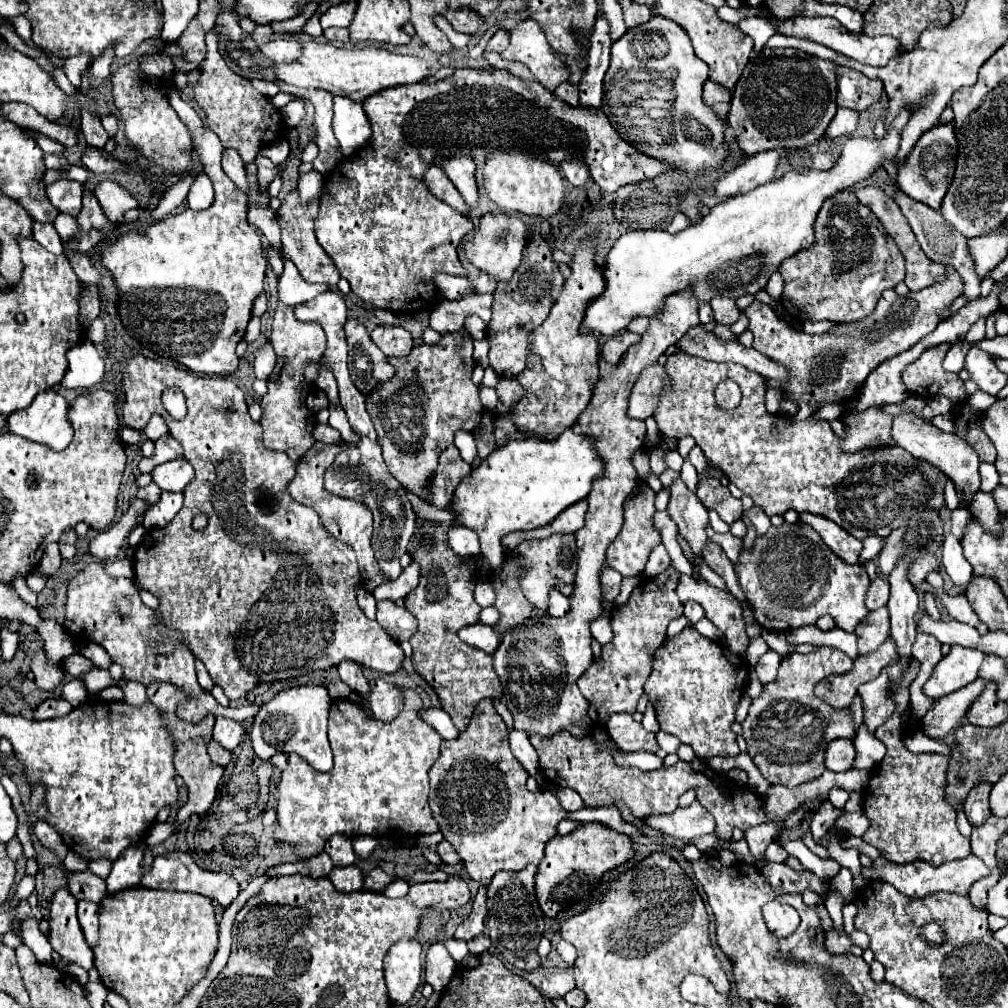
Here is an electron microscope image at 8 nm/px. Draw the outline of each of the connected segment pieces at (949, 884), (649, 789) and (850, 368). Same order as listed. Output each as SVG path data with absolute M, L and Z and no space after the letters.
M969 854L967 858L953 860L953 862L947 862L947 864L941 864L941 866L931 866L927 862L895 864L895 862L889 862L885 858L877 858L877 860L873 860L871 868L863 868L861 870L861 876L863 876L865 882L869 882L869 880L881 880L881 882L887 882L887 884L895 886L901 894L913 896L913 898L923 898L923 896L929 896L929 894L935 894L935 892L967 894L969 886L975 880L987 876L987 874L989 874L989 870L985 868L983 860L979 860L975 854Z
M557 732L553 736L529 736L533 748L539 754L539 764L545 778L553 786L567 786L579 792L587 808L613 806L617 800L623 800L637 818L647 814L669 814L675 812L677 800L689 788L695 788L697 800L715 816L717 830L715 836L729 840L733 828L747 830L751 826L769 822L765 812L765 798L757 794L747 784L733 786L725 774L719 774L709 768L707 760L693 758L691 762L677 762L671 768L659 768L653 772L643 772L637 768L621 768L613 764L613 756L607 750L599 750L591 736L577 740L569 732Z
M947 266L945 282L919 292L909 292L907 296L897 296L895 290L885 290L871 316L853 324L837 324L831 332L819 336L795 330L781 320L773 308L757 300L745 310L745 316L749 318L749 330L755 336L753 346L763 356L783 364L787 372L791 372L791 380L787 380L787 384L765 378L765 386L777 388L783 398L797 404L831 404L855 398L861 392L867 376L881 362L909 350L923 336L933 332L941 322L939 310L953 304L959 294L963 294L963 280L953 268Z

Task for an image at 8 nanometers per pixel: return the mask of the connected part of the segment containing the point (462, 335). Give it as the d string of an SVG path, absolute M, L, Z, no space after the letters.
M465 330L443 334L439 344L415 346L409 356L403 356L403 358L391 356L389 362L395 366L395 376L389 382L381 382L367 396L367 412L375 424L379 444L383 448L383 458L385 458L389 472L411 494L419 496L421 500L427 500L427 496L431 494L429 486L431 486L433 472L437 468L439 454L453 442L457 430L471 432L483 416L483 406L479 400L479 388L471 382L471 372L475 368L473 338Z

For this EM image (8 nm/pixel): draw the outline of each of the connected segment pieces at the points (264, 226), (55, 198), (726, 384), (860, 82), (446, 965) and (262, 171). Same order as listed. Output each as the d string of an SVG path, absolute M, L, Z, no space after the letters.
M249 204L249 222L261 230L261 234L265 236L265 240L277 248L277 252L281 252L281 230L279 230L279 224L275 220L275 214L271 210L267 210L267 206L253 206Z
M59 180L47 186L47 196L53 202L53 206L59 212L77 216L81 212L81 196L83 196L83 184L79 182L67 182Z
M723 380L715 388L715 402L719 410L731 410L739 406L741 400L741 390L733 380Z
M837 66L837 106L865 110L883 96L883 82L871 80L861 72Z
M433 944L425 956L425 982L437 994L441 994L447 982L451 980L451 976L455 974L455 970L457 970L457 964L449 956L447 948L443 944Z
M265 158L263 162L259 162L259 172L257 172L257 186L259 186L259 192L267 192L269 184L285 170L287 162L283 164L273 164L269 158Z

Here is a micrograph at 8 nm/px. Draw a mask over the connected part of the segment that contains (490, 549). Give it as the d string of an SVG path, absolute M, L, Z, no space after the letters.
M571 428L559 436L555 442L541 442L535 438L527 440L513 440L503 448L493 450L473 472L457 486L451 502L451 512L455 514L455 524L471 528L477 532L481 542L481 554L489 560L491 570L499 570L505 560L501 555L501 538L515 530L535 530L551 520L555 520L565 508L571 504L587 498L591 482L603 474L603 460L593 448L593 440L575 434Z

